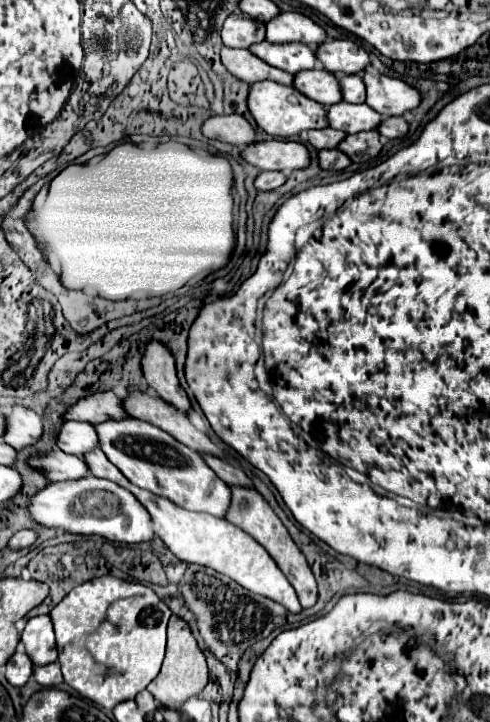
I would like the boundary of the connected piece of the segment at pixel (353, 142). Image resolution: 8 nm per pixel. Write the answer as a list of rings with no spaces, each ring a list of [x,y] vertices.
[[[361,131],[357,135],[347,135],[345,141],[341,141],[339,149],[353,161],[353,163],[365,163],[373,159],[381,151],[381,141],[377,131]]]

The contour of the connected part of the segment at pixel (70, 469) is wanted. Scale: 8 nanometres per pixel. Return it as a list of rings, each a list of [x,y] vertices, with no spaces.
[[[55,449],[53,453],[45,453],[45,457],[29,457],[27,465],[33,465],[33,469],[45,469],[49,483],[81,479],[89,475],[89,467],[83,459],[61,453],[59,449]]]

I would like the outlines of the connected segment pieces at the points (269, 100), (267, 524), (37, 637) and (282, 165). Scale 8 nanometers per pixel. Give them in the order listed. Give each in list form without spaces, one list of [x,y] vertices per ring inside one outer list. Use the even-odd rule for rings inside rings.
[[[273,81],[253,83],[249,89],[249,105],[247,107],[249,107],[249,113],[253,115],[253,119],[257,121],[257,125],[273,137],[291,137],[301,131],[327,127],[325,107],[321,107],[317,101],[299,93],[295,87],[287,87],[281,83],[273,83]]]
[[[229,487],[229,489],[231,489],[231,505],[229,505],[225,519],[231,521],[233,525],[241,527],[243,531],[247,531],[255,541],[259,541],[267,549],[267,553],[275,559],[279,569],[285,573],[285,577],[297,591],[301,607],[311,607],[317,601],[317,583],[315,583],[315,577],[311,573],[311,567],[309,567],[305,555],[291,539],[287,527],[281,523],[281,519],[275,515],[275,511],[269,507],[269,503],[261,497],[261,493],[257,489],[253,489],[253,487]]]
[[[37,615],[27,621],[27,627],[21,633],[21,641],[27,649],[29,659],[35,665],[47,665],[57,661],[55,635],[49,615]]]
[[[283,139],[255,141],[241,151],[241,157],[261,171],[295,171],[309,165],[309,153],[305,145]]]

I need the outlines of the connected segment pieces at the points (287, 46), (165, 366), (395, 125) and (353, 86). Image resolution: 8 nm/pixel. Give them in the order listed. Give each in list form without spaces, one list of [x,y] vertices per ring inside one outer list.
[[[261,41],[257,45],[251,45],[249,51],[253,55],[257,55],[259,59],[263,59],[265,63],[283,69],[287,73],[297,73],[301,69],[313,69],[317,63],[315,53],[311,47],[307,47],[305,43],[283,43],[283,45],[275,45],[269,41]]]
[[[161,341],[147,343],[145,353],[141,357],[141,369],[143,369],[143,377],[147,379],[149,387],[153,387],[161,399],[175,405],[179,411],[191,409],[189,397],[177,377],[175,359]]]
[[[387,117],[387,119],[383,119],[381,127],[377,127],[377,131],[383,137],[395,139],[395,137],[403,137],[409,131],[409,125],[407,125],[407,121],[403,117]]]
[[[359,73],[355,75],[343,75],[339,79],[343,101],[347,103],[365,103],[365,85]]]

